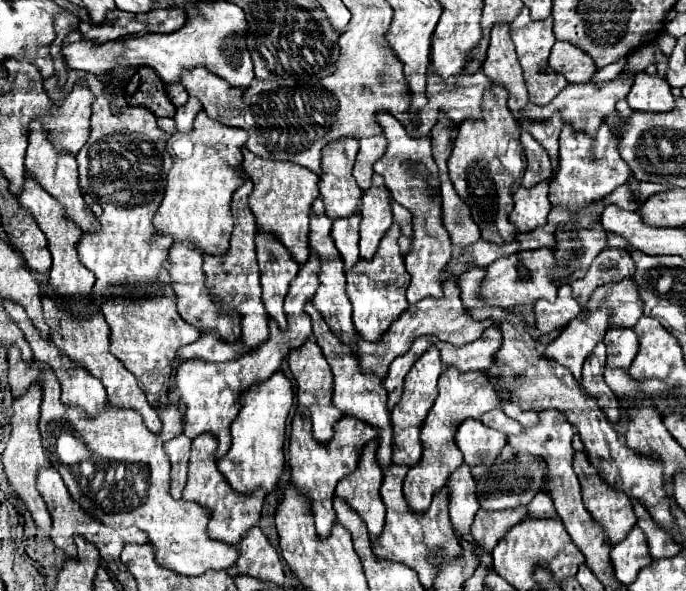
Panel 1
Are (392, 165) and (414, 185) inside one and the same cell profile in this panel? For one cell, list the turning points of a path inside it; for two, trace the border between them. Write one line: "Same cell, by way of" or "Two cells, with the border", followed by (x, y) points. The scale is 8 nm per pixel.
Same cell, by way of (403, 177)

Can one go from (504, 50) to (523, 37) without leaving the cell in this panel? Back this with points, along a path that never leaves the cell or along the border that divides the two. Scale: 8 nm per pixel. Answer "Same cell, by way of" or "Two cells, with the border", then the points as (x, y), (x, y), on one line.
Two cells, with the border (510, 23), (511, 40), (513, 40), (514, 42), (516, 53), (522, 68), (523, 78), (528, 92), (528, 101)

